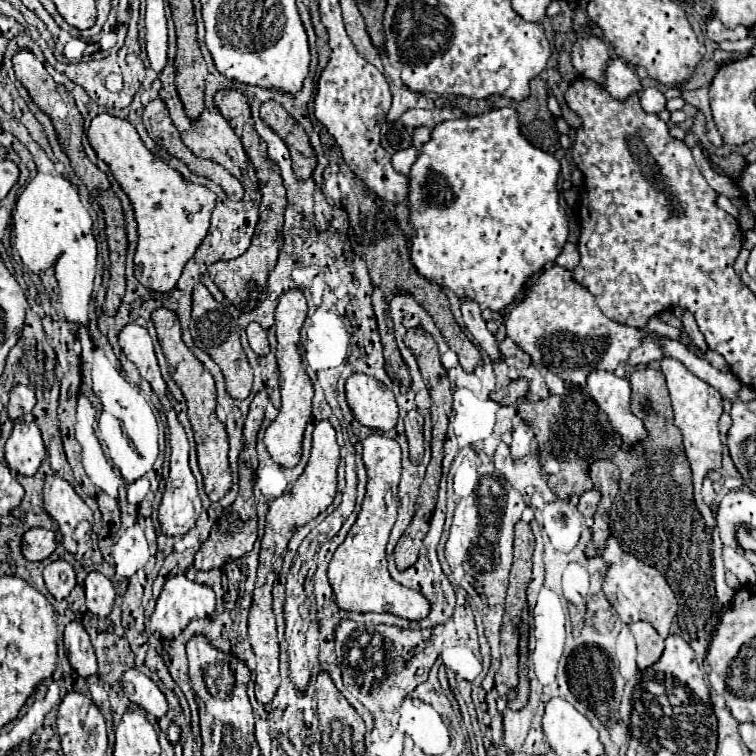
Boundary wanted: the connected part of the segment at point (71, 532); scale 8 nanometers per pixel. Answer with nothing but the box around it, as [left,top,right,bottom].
[43,474,93,552]

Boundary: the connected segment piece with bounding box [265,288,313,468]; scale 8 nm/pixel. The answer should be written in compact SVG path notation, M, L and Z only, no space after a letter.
M293 288L285 292L279 298L277 310L275 310L275 334L277 334L277 362L279 362L279 382L281 382L281 410L279 416L271 422L271 426L265 432L265 446L271 458L285 466L293 468L301 460L301 442L307 422L311 420L311 400L313 400L313 382L307 376L299 352L301 342L301 326L307 318L307 300L299 288Z

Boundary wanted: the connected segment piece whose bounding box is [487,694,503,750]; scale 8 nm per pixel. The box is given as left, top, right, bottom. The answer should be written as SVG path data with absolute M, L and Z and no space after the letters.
M487 694L487 702L489 702L489 716L491 716L491 736L493 736L493 744L495 748L503 748L503 718L501 714L497 712L497 706L495 706L495 696L493 694Z

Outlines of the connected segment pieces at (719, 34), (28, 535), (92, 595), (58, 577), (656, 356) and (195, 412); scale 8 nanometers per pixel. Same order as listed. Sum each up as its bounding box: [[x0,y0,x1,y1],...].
[[707,20,747,42],[21,528,57,562],[85,572,115,616],[43,560,75,600],[629,336,667,366],[151,308,231,502]]

